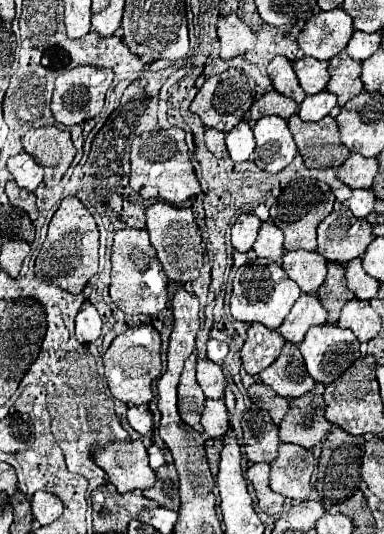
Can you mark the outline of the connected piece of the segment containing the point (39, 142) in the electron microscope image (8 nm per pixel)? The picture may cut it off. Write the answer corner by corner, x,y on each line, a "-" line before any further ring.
55,126
35,128
23,136
23,148
45,168
45,186
53,188
61,182
75,158
75,146
67,130

